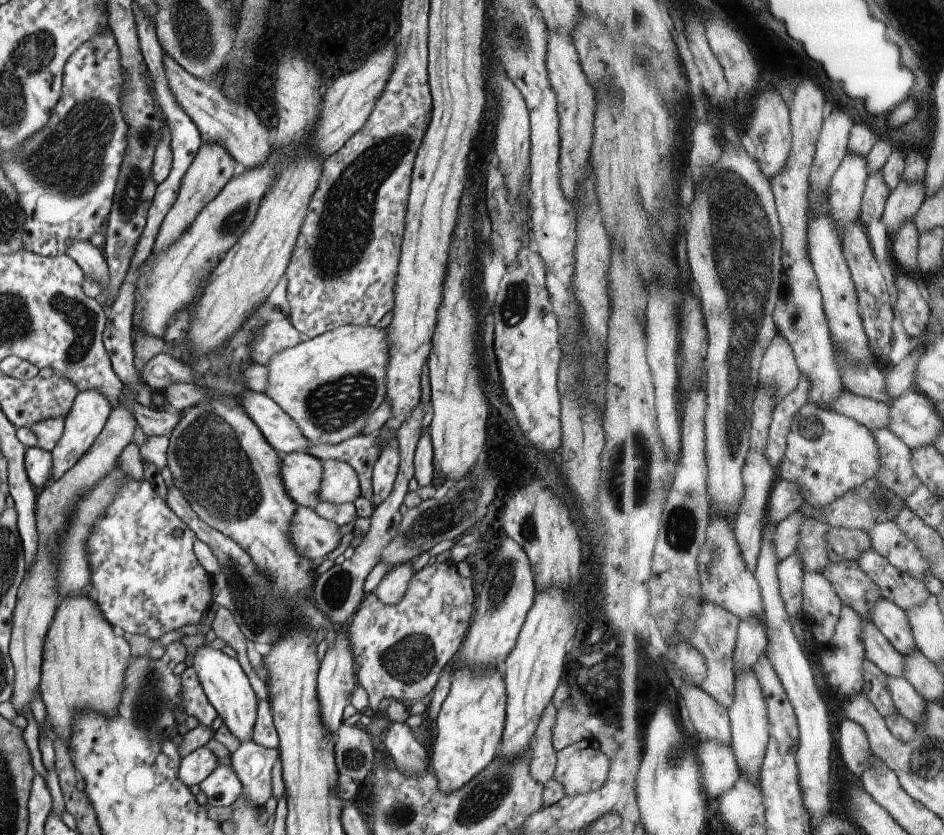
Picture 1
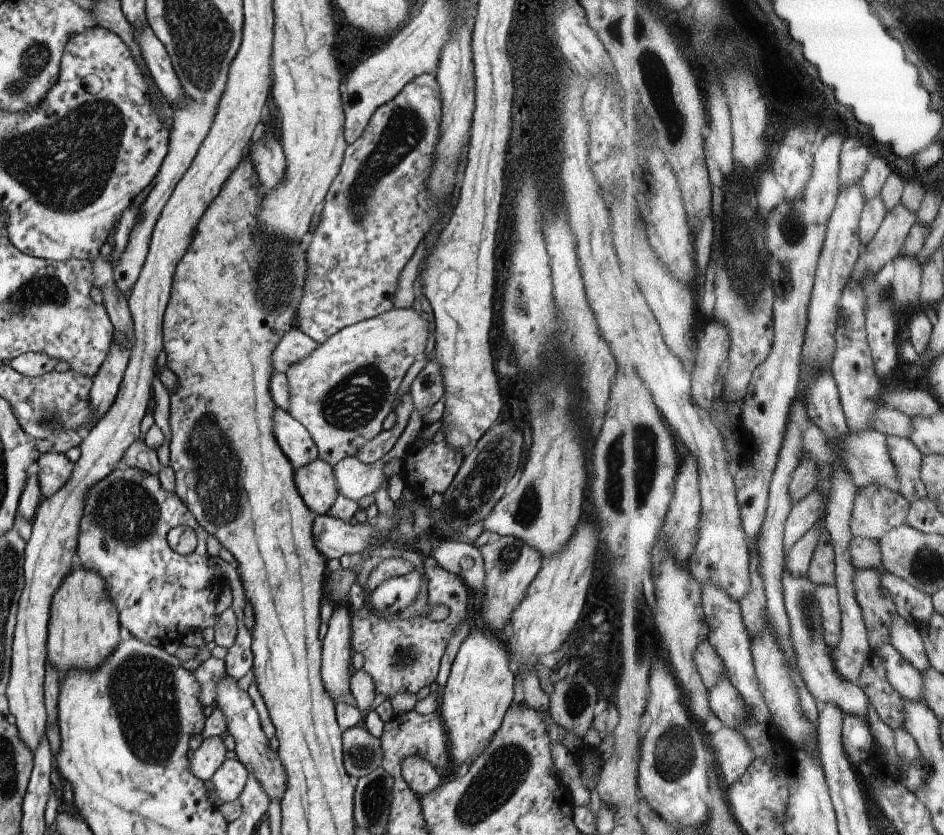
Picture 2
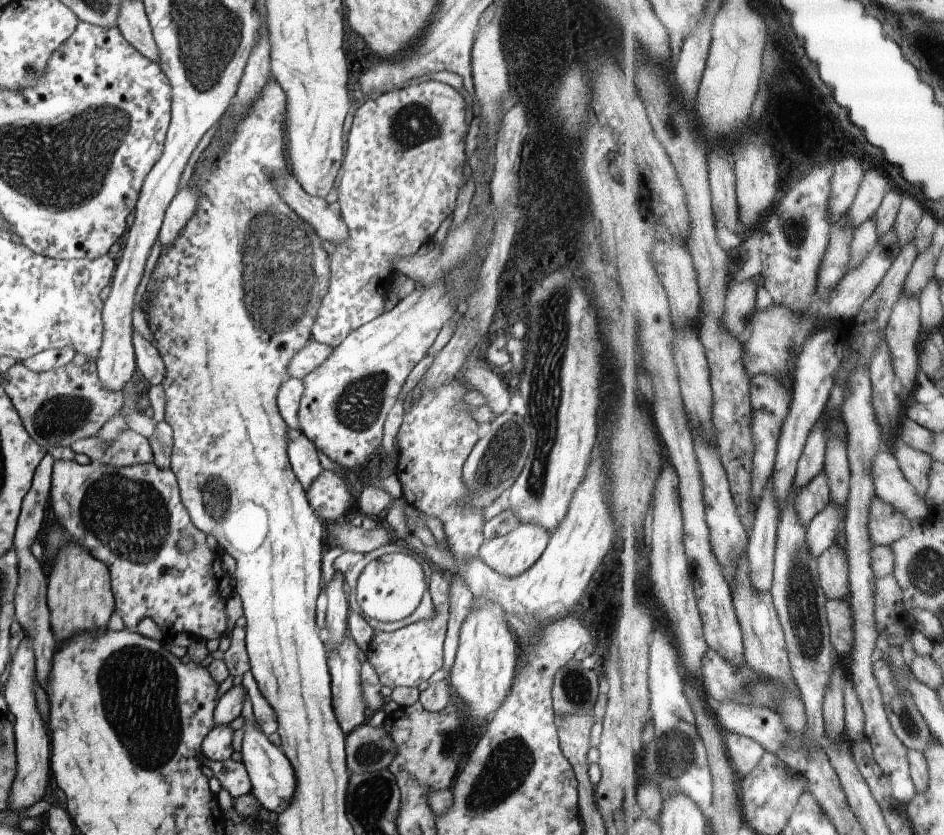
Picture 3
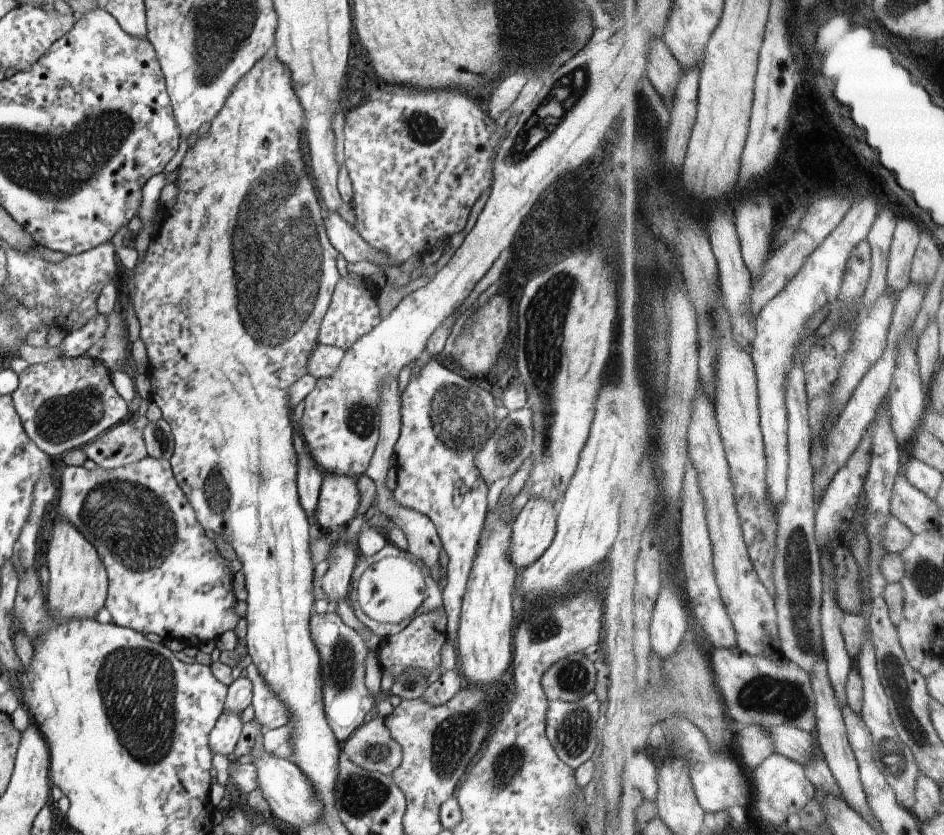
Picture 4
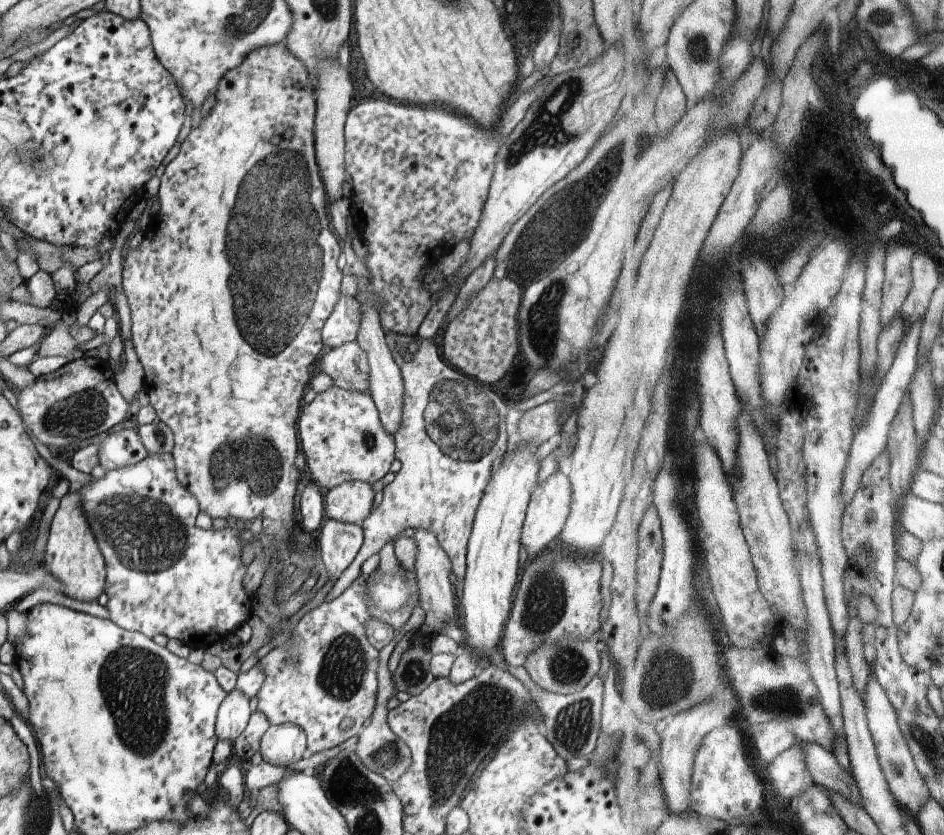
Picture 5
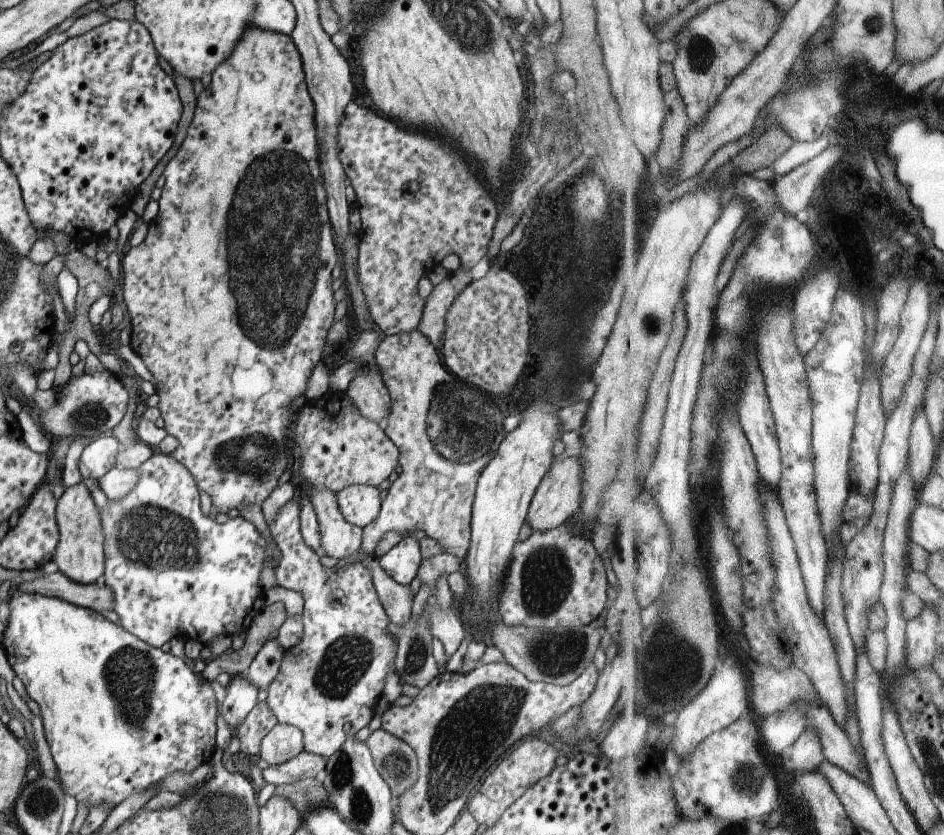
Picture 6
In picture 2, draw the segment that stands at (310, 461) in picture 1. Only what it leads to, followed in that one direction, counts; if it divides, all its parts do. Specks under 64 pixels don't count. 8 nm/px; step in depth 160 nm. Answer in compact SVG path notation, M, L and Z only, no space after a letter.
M320 458L296 468L294 480L302 500L316 516L326 515L339 495L331 465Z

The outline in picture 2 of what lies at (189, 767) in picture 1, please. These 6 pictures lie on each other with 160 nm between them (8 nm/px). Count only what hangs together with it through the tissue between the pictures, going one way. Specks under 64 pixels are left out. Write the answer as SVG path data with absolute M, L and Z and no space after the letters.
M222 736L205 738L200 747L191 752L189 757L193 775L204 782L210 780L226 760L227 751Z

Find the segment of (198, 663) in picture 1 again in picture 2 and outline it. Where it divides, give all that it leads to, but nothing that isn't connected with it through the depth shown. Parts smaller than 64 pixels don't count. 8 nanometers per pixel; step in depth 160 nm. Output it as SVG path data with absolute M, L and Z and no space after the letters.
M226 674L217 684L215 701L218 708L224 713L227 722L226 732L234 737L238 760L253 774L271 801L280 801L286 792L287 772L277 751L269 747L269 740L262 730L259 714L256 712L255 704L249 693L241 690L237 680Z

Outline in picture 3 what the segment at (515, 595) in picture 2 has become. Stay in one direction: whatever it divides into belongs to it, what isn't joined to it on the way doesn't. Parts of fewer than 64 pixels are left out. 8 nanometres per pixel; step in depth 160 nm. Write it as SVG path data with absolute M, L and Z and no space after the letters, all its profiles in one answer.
M521 522L508 534L484 542L478 558L500 574L515 577L540 558L550 536L541 524Z

